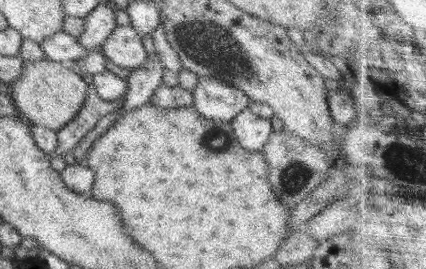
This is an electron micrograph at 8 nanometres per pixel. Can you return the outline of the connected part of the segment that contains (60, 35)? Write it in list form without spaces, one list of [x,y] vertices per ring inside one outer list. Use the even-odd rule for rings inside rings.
[[[64,31],[48,35],[48,39],[40,41],[40,46],[50,61],[60,64],[70,65],[89,54],[77,37]]]

